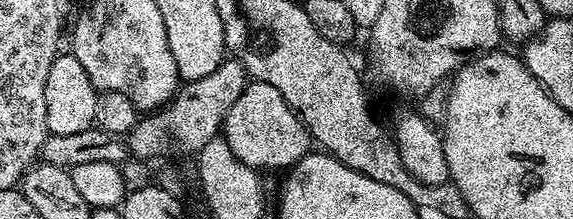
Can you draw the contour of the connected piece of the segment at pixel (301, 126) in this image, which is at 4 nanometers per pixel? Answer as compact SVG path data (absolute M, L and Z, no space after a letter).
M252 80L246 84L241 97L234 102L230 112L226 114L222 137L233 154L246 166L255 170L291 169L293 164L308 155L314 144L308 134L307 126L288 105L286 98L282 98L282 94L274 90L274 86L261 80Z

